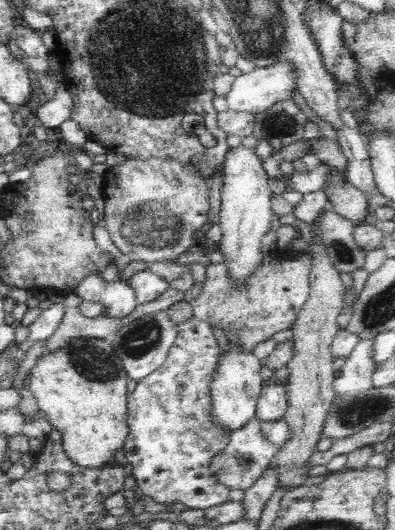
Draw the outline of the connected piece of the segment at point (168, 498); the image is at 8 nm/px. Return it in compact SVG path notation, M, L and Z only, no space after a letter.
M195 316L192 318L186 319L185 321L180 321L176 323L178 334L171 345L170 348L167 349L167 357L164 362L161 364L161 367L152 371L145 379L142 379L138 382L134 391L131 392L127 396L127 416L126 416L126 427L129 428L129 435L126 436L123 451L127 457L129 463L131 463L133 467L133 477L136 480L136 484L139 489L145 495L149 495L155 499L155 502L172 505L175 502L183 503L187 506L187 508L204 510L209 507L221 505L221 503L225 503L229 501L230 492L225 488L225 486L221 486L221 482L217 481L215 477L213 477L213 473L211 472L211 459L219 451L225 449L225 447L229 444L229 432L223 432L218 430L217 427L213 426L213 422L210 419L210 395L209 395L209 382L211 381L213 372L217 367L217 362L219 359L219 343L213 334L212 325L209 322L206 322L202 319L197 319Z

